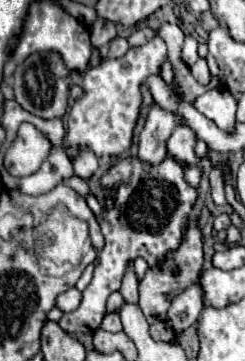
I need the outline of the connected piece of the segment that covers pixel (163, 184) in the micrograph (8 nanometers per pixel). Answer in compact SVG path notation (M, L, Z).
M140 158L118 160L108 172L104 172L100 186L108 196L114 198L114 208L102 208L102 214L98 216L106 246L98 254L92 282L82 292L80 306L74 312L62 314L58 322L68 334L98 330L102 318L106 316L106 300L112 292L120 290L124 272L128 270L130 262L144 258L150 268L158 268L170 252L178 250L186 222L198 200L198 190L184 180L182 164L178 164L174 158L166 158L158 166L146 164Z

